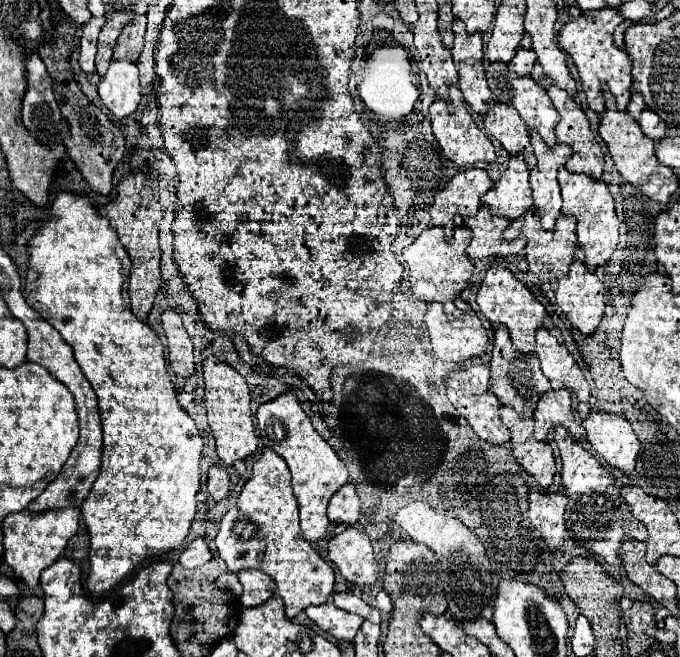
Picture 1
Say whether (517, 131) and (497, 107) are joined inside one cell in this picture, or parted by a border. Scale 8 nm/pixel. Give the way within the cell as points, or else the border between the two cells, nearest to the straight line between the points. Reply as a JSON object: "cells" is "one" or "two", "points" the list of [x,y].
{"cells":"one","points":[[511,122]]}

